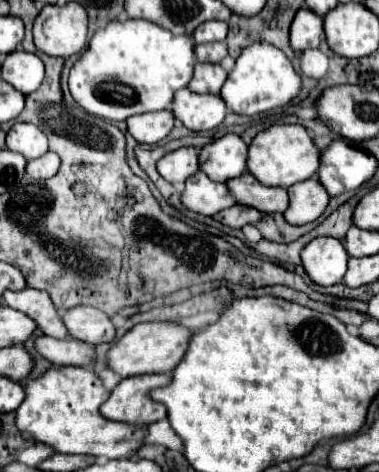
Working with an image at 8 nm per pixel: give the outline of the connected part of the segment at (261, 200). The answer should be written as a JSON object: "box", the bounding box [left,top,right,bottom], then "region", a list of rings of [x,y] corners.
{"box":[227,173,289,213],"region":[[[243,173],[239,179],[227,181],[229,191],[237,203],[255,207],[261,213],[283,213],[289,203],[289,195],[283,187],[265,187],[251,173]]]}

